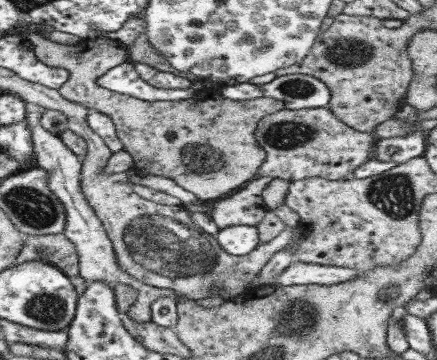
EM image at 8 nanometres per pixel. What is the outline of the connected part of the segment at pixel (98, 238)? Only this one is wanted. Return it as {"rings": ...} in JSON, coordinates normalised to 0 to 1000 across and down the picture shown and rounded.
{"rings":[[[59,289],[59,342],[71,364],[76,414],[76,456],[89,467],[103,469],[110,483],[110,525],[128,539],[135,561],[144,567],[151,586],[151,619],[144,650],[174,683],[181,708],[181,739],[185,772],[201,783],[254,783],[254,789],[293,789],[314,806],[311,836],[293,856],[291,875],[309,894],[341,894],[348,881],[348,844],[368,822],[398,822],[410,836],[426,828],[423,819],[410,819],[405,808],[391,803],[364,803],[357,794],[341,794],[304,772],[279,750],[270,731],[254,664],[245,656],[240,631],[217,586],[208,581],[199,550],[188,536],[183,514],[188,447],[165,417],[144,400],[135,372],[121,372],[103,361],[92,342],[92,328],[101,314],[94,297],[69,297]]]}

